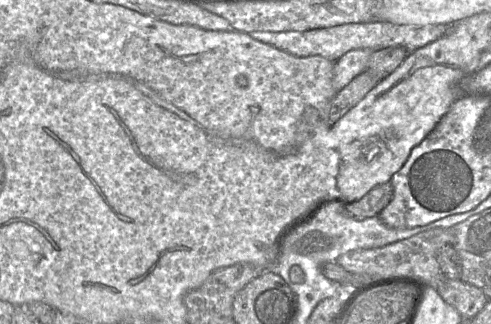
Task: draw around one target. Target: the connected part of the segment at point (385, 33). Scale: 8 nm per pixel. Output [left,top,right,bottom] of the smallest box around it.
[249,21,451,62]

